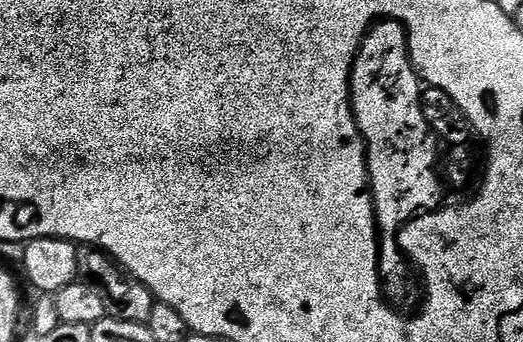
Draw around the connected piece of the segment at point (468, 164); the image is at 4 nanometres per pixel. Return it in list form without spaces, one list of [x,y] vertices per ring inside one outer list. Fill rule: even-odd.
[[[405,28],[404,37],[406,57],[412,64],[418,82],[418,91],[422,95],[421,110],[423,112],[423,123],[431,133],[436,149],[434,159],[438,164],[437,174],[434,181],[438,186],[438,200],[429,207],[422,207],[414,211],[408,222],[399,224],[395,241],[404,243],[411,239],[408,234],[409,228],[414,228],[418,220],[426,220],[426,216],[442,216],[442,212],[458,212],[458,208],[470,208],[478,196],[482,196],[482,188],[486,188],[486,176],[490,176],[490,140],[478,132],[478,124],[470,120],[470,112],[442,88],[442,84],[434,84],[422,68],[418,68],[418,60],[414,60],[414,39],[410,36],[410,31]]]

